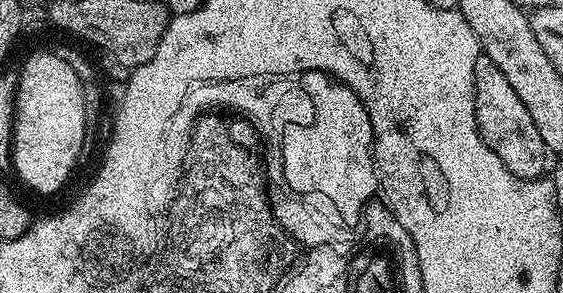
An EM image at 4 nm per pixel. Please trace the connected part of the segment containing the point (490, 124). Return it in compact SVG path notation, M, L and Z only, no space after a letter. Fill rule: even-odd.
M484 54L475 62L475 118L477 132L499 154L499 162L524 180L535 180L546 175L545 156L547 149L543 138L539 138L539 130L535 130L535 122L531 114L527 114L527 106L519 99L519 94L503 78L503 70L491 62Z

